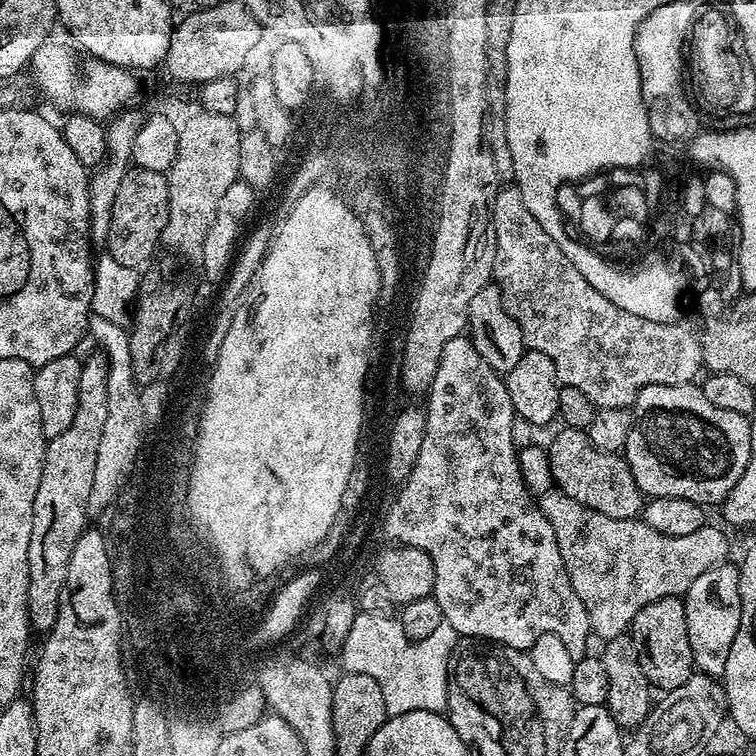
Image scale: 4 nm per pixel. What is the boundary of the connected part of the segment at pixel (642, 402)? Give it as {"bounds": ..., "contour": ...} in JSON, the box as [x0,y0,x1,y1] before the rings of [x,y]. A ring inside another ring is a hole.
{"bounds":[622,384,750,505],"contour":[[[691,384],[646,386],[636,396],[630,438],[622,456],[645,497],[690,498],[690,502],[719,505],[734,490],[750,462],[750,420],[734,410],[721,410],[706,399],[703,387]]]}

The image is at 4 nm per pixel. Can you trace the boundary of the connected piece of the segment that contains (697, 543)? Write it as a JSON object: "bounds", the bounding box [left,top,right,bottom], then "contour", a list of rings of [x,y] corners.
{"bounds":[538,490,729,642],"contour":[[[551,490],[541,495],[538,503],[550,526],[554,526],[554,538],[558,538],[558,550],[562,550],[562,562],[566,566],[570,586],[574,586],[574,594],[582,598],[582,606],[586,606],[588,611],[591,635],[601,636],[601,641],[604,642],[625,635],[631,629],[642,606],[658,602],[658,598],[667,596],[683,597],[694,578],[706,574],[706,570],[710,570],[715,564],[725,563],[729,559],[728,540],[724,537],[723,527],[720,529],[705,526],[694,530],[694,534],[670,538],[666,534],[658,534],[658,530],[650,530],[650,526],[646,526],[643,519],[619,521],[618,518],[608,518],[587,505],[580,505],[559,490]]]}

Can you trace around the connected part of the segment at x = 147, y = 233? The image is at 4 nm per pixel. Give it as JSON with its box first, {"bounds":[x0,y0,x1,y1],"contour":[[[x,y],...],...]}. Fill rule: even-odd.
{"bounds":[106,167,170,270],"contour":[[[129,167],[114,197],[114,214],[110,218],[106,252],[124,268],[135,270],[142,267],[155,254],[156,247],[161,247],[169,210],[170,186],[167,175],[158,170]]]}

